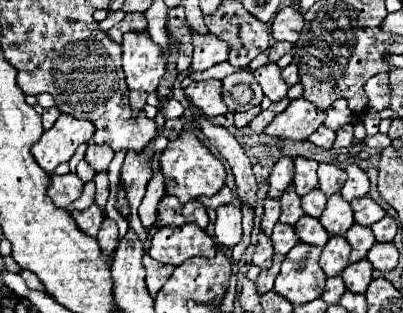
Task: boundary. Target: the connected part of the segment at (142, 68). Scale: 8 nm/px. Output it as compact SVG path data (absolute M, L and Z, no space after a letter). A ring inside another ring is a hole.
M129 31L123 35L123 69L129 85L133 113L143 111L149 93L155 93L165 73L163 49L153 43L147 31Z

